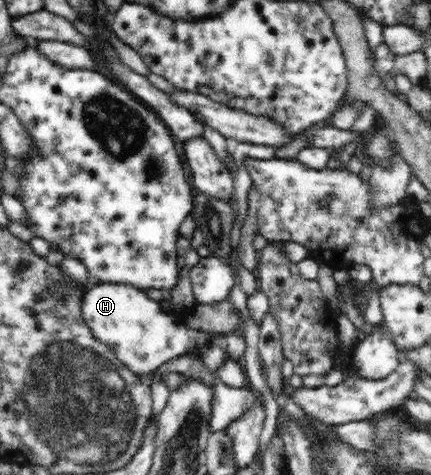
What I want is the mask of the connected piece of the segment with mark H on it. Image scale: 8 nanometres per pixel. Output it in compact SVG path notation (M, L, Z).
M100 282L88 285L81 299L81 314L86 325L92 330L99 342L106 344L116 357L136 375L148 375L165 361L185 355L192 349L214 342L216 337L211 332L190 329L179 318L162 310L161 304L147 296L137 287L126 283Z

